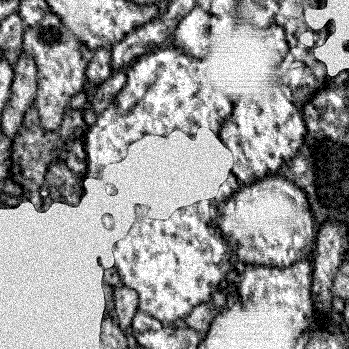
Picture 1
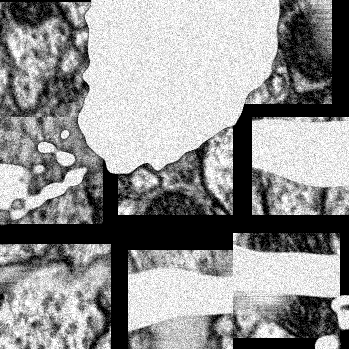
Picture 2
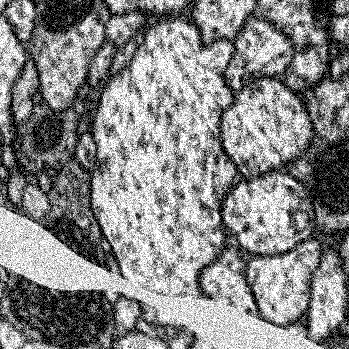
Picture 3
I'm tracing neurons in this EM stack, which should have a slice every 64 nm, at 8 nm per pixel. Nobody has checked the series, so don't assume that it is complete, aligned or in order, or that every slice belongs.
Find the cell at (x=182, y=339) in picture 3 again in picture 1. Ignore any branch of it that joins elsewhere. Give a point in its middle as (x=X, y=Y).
(x=200, y=318)

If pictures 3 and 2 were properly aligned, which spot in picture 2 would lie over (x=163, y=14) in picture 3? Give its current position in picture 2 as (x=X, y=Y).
(x=30, y=264)

